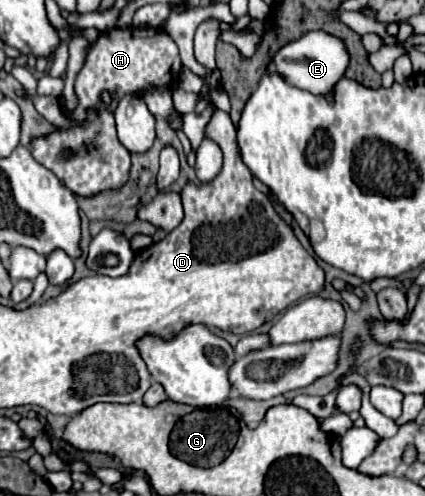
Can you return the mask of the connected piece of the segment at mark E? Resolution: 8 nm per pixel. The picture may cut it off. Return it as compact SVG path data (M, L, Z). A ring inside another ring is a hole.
M309 32L299 40L283 46L281 52L277 52L277 56L273 56L273 60L269 62L269 70L277 70L281 76L285 76L289 84L297 88L309 90L313 94L331 96L333 84L337 84L337 80L343 78L347 64L349 64L349 54L345 52L345 46L339 38L325 32Z

